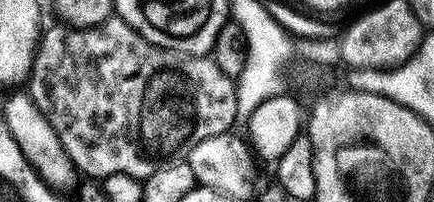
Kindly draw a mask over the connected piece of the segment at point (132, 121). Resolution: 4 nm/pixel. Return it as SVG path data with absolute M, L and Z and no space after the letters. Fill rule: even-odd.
M111 16L107 22L100 24L99 26L93 26L87 30L76 30L73 28L67 28L62 24L54 24L54 27L45 31L44 37L41 39L38 47L38 52L34 58L34 68L32 71L32 83L38 90L46 90L46 106L44 102L44 113L46 119L52 124L52 128L56 132L56 136L60 136L60 144L64 144L64 150L68 152L68 156L74 161L74 167L78 170L79 175L90 177L90 180L101 180L112 176L113 174L127 174L133 178L141 178L145 180L148 176L152 176L152 172L156 172L160 168L164 168L169 162L181 162L192 152L192 148L196 148L196 144L200 144L200 140L208 140L208 136L220 136L227 133L234 125L234 117L236 116L237 106L237 88L235 86L235 79L220 70L217 64L214 62L213 57L210 56L191 56L189 54L175 54L172 50L162 50L159 46L153 46L148 40L144 40L144 36L140 36L125 22L124 19Z

